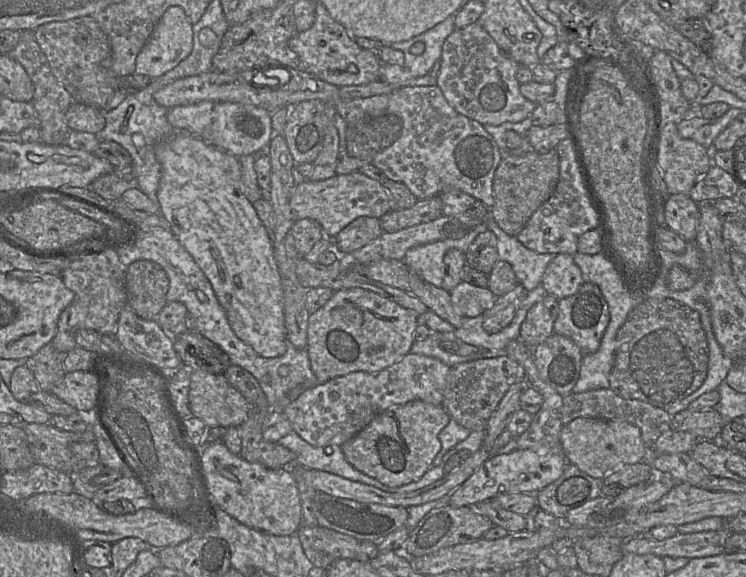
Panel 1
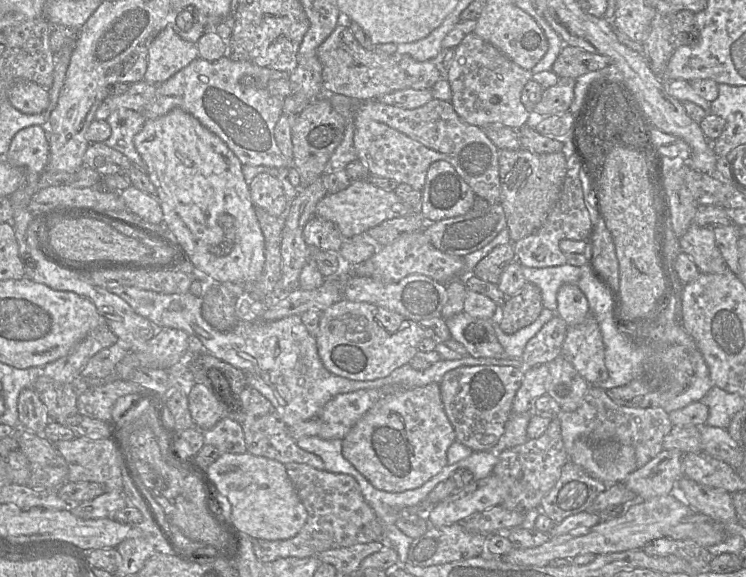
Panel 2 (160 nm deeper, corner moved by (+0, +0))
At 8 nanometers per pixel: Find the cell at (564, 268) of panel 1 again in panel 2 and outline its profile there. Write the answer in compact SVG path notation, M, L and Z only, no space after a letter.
M564 284L557 293L557 311L568 326L578 325L590 313L588 300L578 285Z

